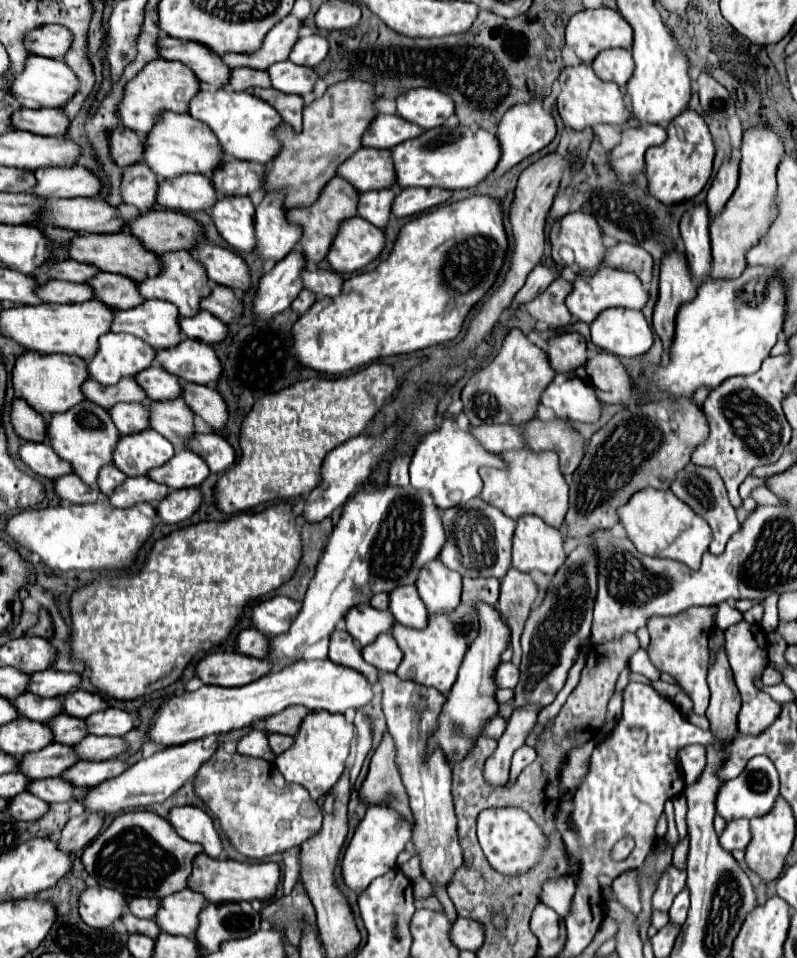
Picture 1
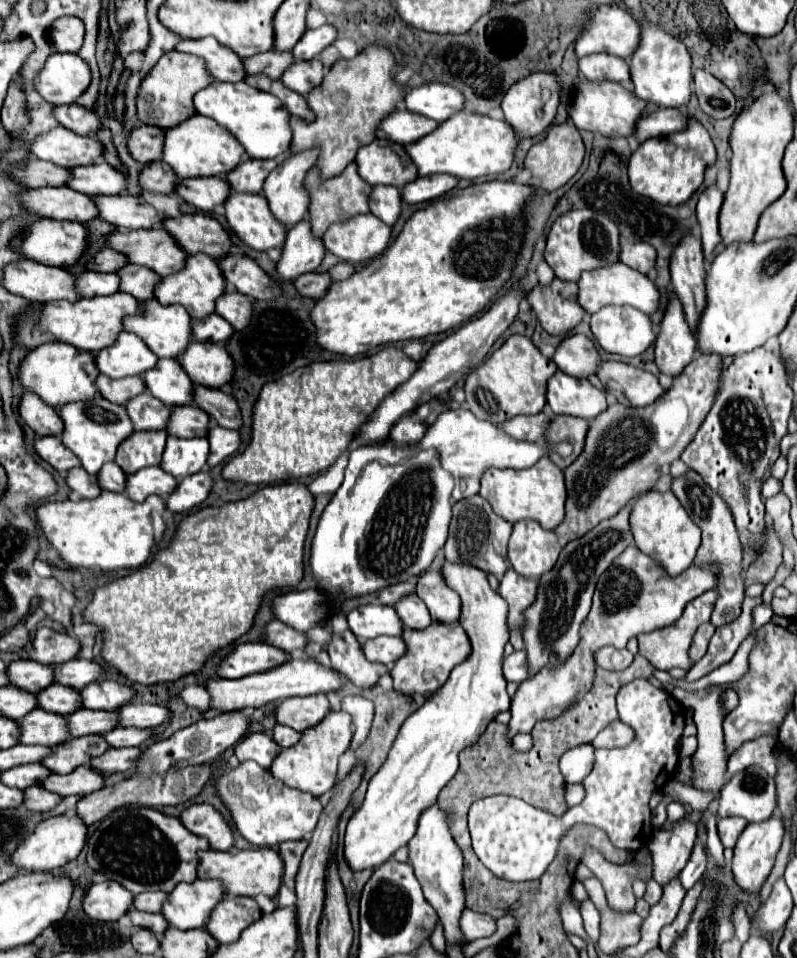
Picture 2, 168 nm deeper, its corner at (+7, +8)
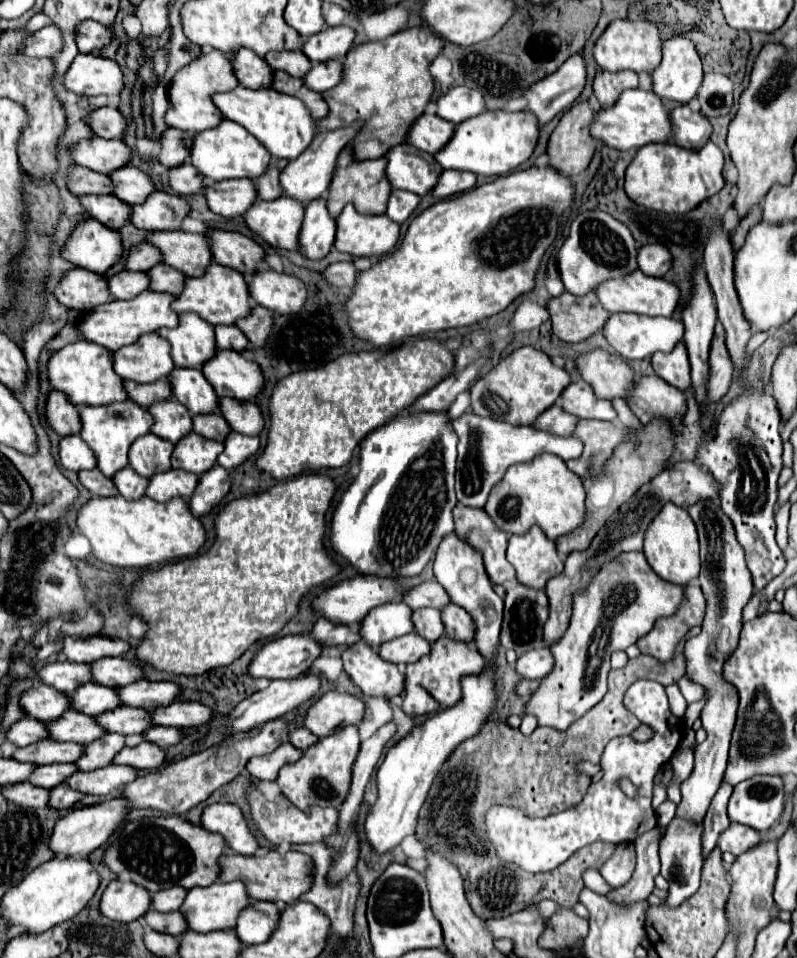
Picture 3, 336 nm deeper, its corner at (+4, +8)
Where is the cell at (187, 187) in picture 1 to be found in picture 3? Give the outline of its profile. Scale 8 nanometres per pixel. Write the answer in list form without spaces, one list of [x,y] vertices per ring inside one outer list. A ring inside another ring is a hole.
[[[249,178],[209,182],[209,184],[205,184],[203,194],[207,198],[209,208],[215,214],[221,214],[225,218],[245,214],[245,208],[249,208],[249,204],[253,204],[253,198],[257,198],[255,186]]]

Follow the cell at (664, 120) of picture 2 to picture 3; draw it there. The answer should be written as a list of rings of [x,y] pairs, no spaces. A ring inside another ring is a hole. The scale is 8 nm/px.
[[[687,104],[677,106],[669,114],[671,118],[671,142],[683,148],[697,150],[711,136],[711,124],[701,112],[693,112]]]

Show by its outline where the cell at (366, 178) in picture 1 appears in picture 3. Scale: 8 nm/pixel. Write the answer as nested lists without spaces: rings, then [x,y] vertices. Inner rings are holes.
[[[399,144],[391,148],[387,154],[387,168],[385,174],[389,178],[389,184],[399,190],[407,190],[413,194],[427,194],[429,188],[437,182],[437,176],[441,174],[441,168],[437,168],[437,162],[429,156],[429,162],[407,144]]]

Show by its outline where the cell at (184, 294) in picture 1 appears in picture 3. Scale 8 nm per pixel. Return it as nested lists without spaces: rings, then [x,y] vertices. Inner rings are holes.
[[[211,262],[205,268],[205,274],[201,278],[187,278],[183,292],[173,300],[171,308],[181,314],[181,312],[195,312],[199,314],[205,322],[209,322],[211,326],[219,326],[219,324],[235,324],[237,318],[247,316],[251,312],[249,306],[249,290],[247,290],[247,282],[245,278],[227,266],[221,266],[217,262]]]

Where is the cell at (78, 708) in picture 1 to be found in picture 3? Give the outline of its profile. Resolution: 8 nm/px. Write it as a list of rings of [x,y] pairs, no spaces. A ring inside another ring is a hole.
[[[137,680],[133,684],[117,688],[119,702],[123,706],[133,706],[133,708],[143,708],[147,712],[153,712],[157,706],[171,704],[179,694],[179,688],[173,682],[147,682],[147,680]]]

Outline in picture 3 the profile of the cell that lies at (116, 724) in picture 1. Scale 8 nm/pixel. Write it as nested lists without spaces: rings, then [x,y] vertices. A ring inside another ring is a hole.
[[[171,702],[169,706],[159,706],[151,712],[153,726],[175,726],[191,728],[211,720],[211,710],[199,702]]]

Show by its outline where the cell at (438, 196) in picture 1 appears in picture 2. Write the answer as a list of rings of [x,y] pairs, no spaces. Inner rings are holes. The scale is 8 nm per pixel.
[[[446,174],[422,176],[402,188],[402,198],[404,198],[404,202],[410,202],[410,204],[428,202],[428,200],[434,200],[434,198],[450,192],[458,182],[460,182],[460,178],[446,176]]]

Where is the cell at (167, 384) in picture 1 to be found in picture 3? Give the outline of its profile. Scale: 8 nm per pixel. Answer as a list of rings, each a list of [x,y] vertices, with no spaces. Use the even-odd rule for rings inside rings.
[[[173,368],[169,374],[173,398],[177,398],[191,414],[209,414],[217,408],[213,386],[201,376],[199,368]]]

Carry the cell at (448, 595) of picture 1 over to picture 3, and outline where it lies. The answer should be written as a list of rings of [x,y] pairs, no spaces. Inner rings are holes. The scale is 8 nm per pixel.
[[[449,602],[445,608],[441,608],[441,620],[451,638],[461,640],[461,642],[473,642],[475,624],[461,606]]]

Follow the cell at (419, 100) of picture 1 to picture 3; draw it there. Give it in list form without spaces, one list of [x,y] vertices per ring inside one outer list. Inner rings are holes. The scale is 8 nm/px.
[[[465,86],[449,88],[445,94],[437,98],[437,116],[453,124],[459,124],[467,118],[481,114],[483,108],[485,106],[483,106],[481,92],[473,88],[465,88]]]

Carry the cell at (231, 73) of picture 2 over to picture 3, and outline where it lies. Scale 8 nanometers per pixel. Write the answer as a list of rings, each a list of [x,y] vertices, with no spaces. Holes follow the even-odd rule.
[[[241,48],[229,54],[233,64],[233,72],[241,86],[245,88],[269,88],[269,80],[273,80],[273,70],[259,58],[255,52]]]

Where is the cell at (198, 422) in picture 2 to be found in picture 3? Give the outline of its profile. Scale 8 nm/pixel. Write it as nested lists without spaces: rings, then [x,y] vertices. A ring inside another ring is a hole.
[[[213,412],[213,414],[197,414],[197,416],[193,416],[193,432],[203,436],[203,438],[223,442],[227,438],[227,434],[229,434],[229,424],[217,412]]]

